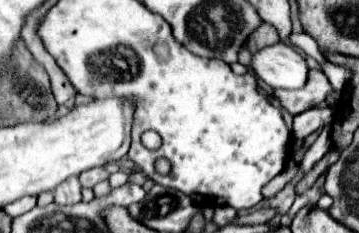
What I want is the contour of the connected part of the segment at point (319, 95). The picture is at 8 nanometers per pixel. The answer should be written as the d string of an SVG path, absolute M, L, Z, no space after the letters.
M310 68L308 80L300 90L274 90L274 98L286 108L292 116L310 110L312 106L318 106L326 100L326 96L332 92L332 86L322 70Z

